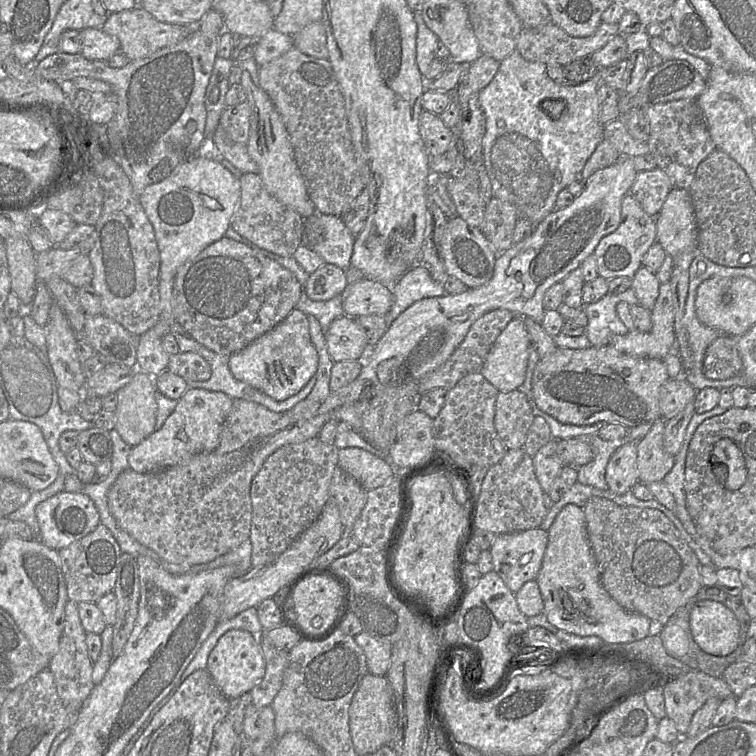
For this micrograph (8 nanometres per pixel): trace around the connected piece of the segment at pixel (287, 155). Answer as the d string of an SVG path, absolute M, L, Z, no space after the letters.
M243 70L240 83L251 108L250 133L247 151L258 165L258 175L267 191L278 201L296 211L303 219L317 211L306 189L304 179L294 157L294 150L287 129L269 96L252 81L248 71Z

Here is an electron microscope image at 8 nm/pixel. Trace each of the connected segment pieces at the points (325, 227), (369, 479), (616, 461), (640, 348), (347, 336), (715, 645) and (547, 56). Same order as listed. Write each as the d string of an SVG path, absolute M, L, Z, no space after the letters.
M319 214L322 224L322 240L312 245L311 249L319 254L325 263L334 264L344 270L351 267L354 249L354 236L340 217Z
M359 447L339 449L338 466L355 478L365 490L381 487L396 475L395 468L385 458Z
M626 441L612 454L605 477L608 488L615 494L632 491L638 482L637 443Z
M670 282L660 283L651 318L652 328L649 332L633 330L625 335L613 335L608 344L633 356L663 360L675 351L674 309Z
M344 314L336 318L325 336L334 362L363 361L369 351L366 332L356 317Z
M702 600L692 608L689 629L695 643L714 656L729 655L740 643L740 626L735 615L714 600Z
M601 22L592 35L582 38L572 37L555 24L548 23L536 28L523 27L516 43L516 50L527 61L564 67L577 59L591 56L617 34L619 34L618 23Z

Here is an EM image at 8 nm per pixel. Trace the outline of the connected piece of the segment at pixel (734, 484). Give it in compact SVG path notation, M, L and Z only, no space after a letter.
M722 439L715 444L710 461L714 474L726 489L735 491L743 486L746 470L743 460L730 440Z

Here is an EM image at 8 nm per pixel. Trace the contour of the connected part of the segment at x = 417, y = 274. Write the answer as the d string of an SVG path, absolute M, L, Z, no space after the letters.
M424 265L409 269L391 288L394 301L385 316L388 328L404 310L416 301L446 294L444 286L431 277Z

